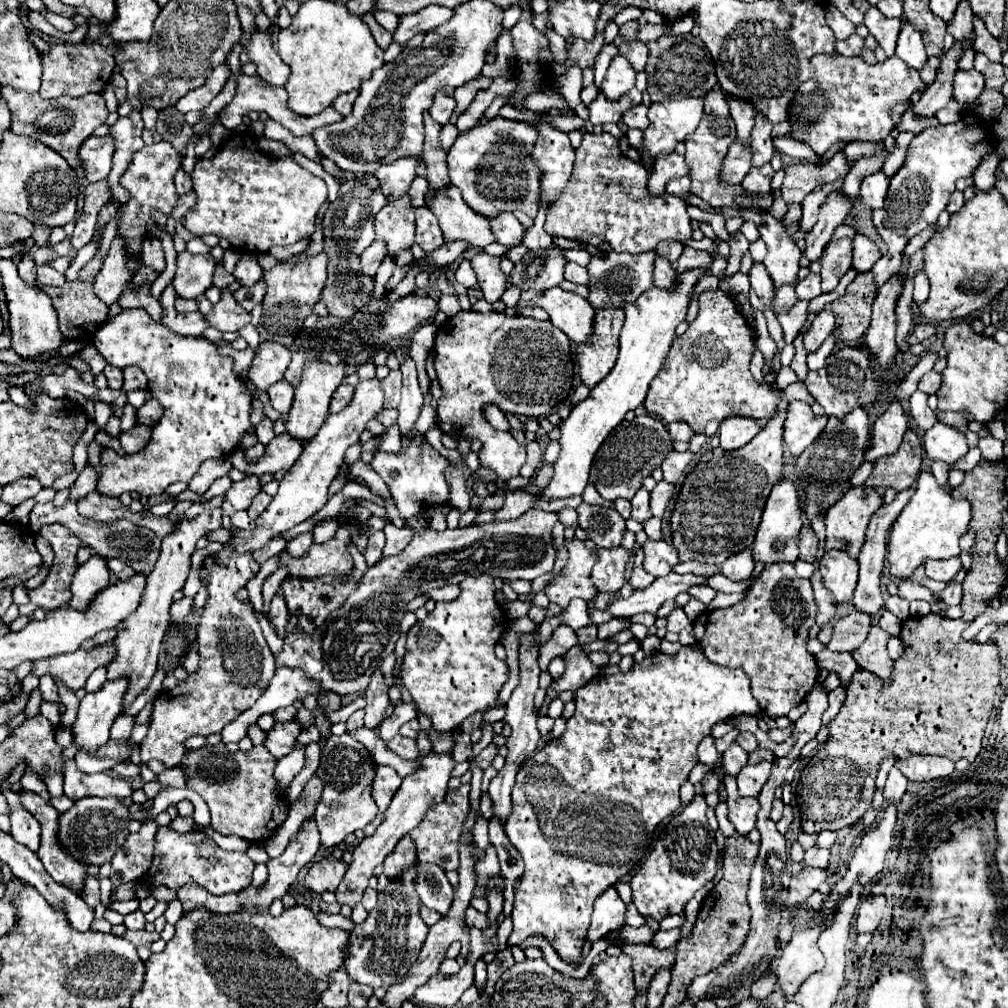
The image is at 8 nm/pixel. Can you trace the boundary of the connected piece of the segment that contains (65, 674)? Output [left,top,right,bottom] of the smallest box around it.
[32,643,112,691]

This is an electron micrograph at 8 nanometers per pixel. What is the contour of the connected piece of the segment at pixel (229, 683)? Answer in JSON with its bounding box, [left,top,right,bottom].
[140,545,274,763]

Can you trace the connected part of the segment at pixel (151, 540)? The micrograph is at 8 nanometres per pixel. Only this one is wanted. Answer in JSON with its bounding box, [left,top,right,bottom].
[30,501,160,577]

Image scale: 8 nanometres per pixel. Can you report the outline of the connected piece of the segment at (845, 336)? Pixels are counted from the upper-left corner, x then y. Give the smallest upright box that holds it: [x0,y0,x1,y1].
[826,273,876,341]

